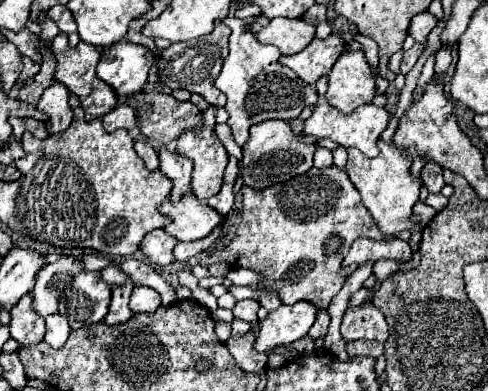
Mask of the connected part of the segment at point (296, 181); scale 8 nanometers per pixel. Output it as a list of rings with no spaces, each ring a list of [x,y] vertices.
[[[328,166],[328,168],[310,168],[308,172],[294,176],[288,182],[274,184],[264,190],[252,190],[250,186],[242,186],[244,206],[242,206],[242,222],[238,226],[236,238],[222,250],[212,256],[200,260],[200,264],[214,262],[232,262],[254,272],[260,272],[264,288],[276,290],[284,304],[294,304],[300,300],[308,300],[318,308],[328,308],[332,298],[340,292],[346,282],[346,274],[342,270],[342,260],[350,252],[350,246],[356,238],[372,238],[372,240],[390,240],[396,236],[384,236],[380,228],[374,224],[370,212],[366,212],[358,190],[350,182],[344,168]]]

